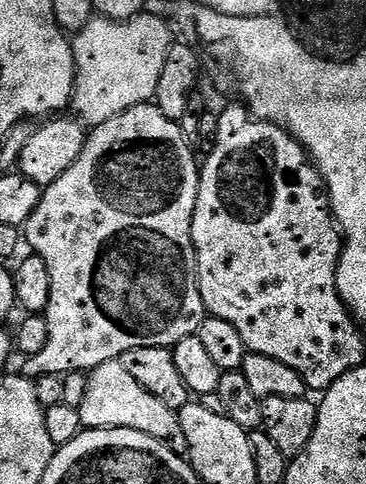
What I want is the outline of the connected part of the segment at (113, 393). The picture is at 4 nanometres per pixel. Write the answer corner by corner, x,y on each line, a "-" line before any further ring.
120,360
108,361
95,367
88,374
87,396
81,404
81,424
85,429
130,429
143,431
165,442
169,448
182,455
188,454
187,439
183,435
178,410
167,407
167,403
155,399
121,365

